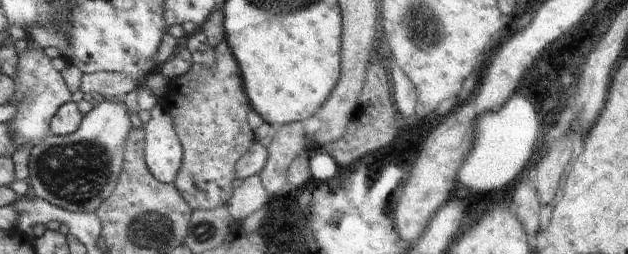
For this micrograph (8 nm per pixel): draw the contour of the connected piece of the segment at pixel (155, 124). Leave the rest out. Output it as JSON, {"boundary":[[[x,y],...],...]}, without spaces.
{"boundary":[[[160,102],[150,111],[152,118],[144,125],[146,131],[146,163],[152,175],[163,184],[175,184],[178,179],[182,164],[184,163],[184,148],[172,116],[164,111]]]}

